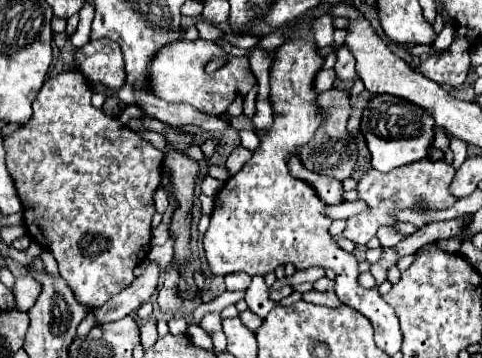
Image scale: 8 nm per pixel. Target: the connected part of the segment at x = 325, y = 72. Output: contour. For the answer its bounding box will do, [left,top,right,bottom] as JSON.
[314,69,336,93]

